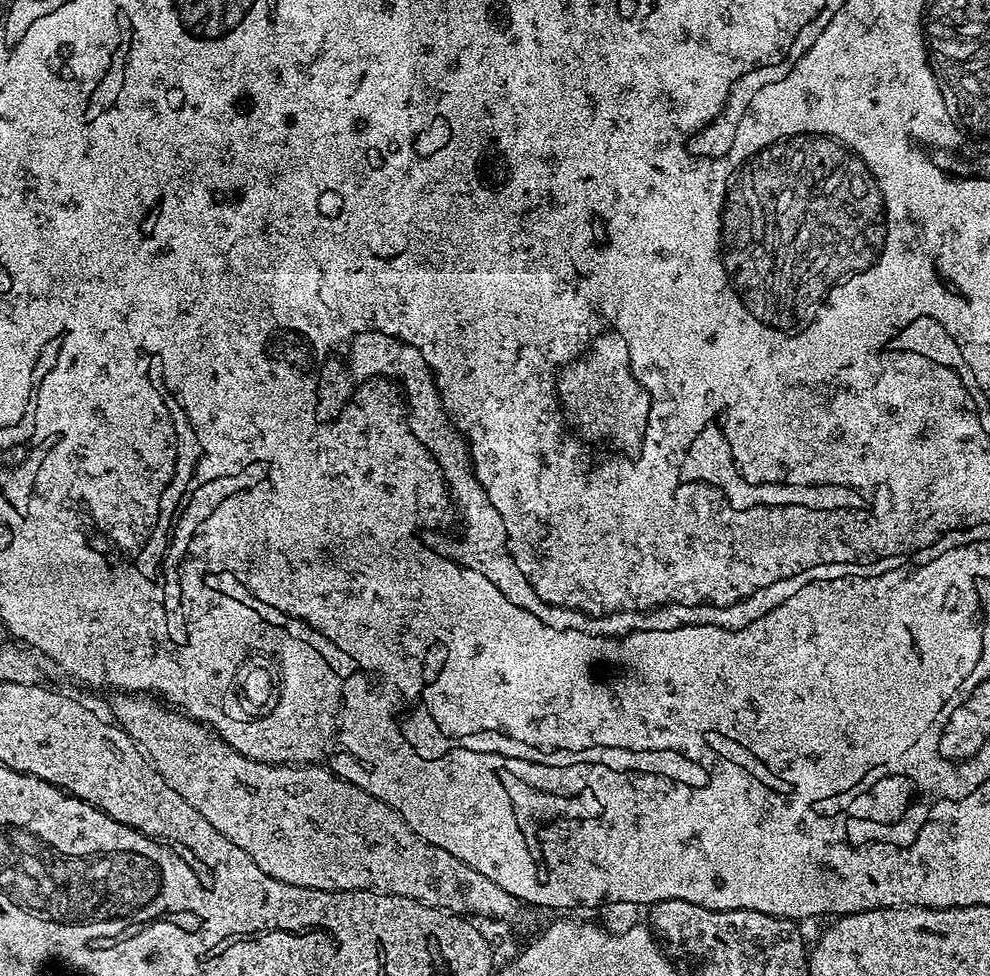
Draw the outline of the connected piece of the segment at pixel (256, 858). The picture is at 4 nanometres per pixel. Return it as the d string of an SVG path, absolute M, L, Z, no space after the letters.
M116 694L113 696L116 696L112 700L112 712L116 715L114 717L115 723L124 729L127 736L136 743L136 747L148 757L149 762L158 770L158 774L162 774L162 778L171 788L178 790L178 794L182 794L182 798L186 798L186 802L190 802L190 806L194 806L194 810L198 810L198 814L202 814L202 818L206 818L206 822L210 822L210 826L214 826L214 830L218 830L218 834L222 834L230 842L234 842L234 846L238 846L238 850L246 850L246 854L250 854L254 866L258 866L258 870L262 870L262 874L270 874L270 878L274 878L278 882L286 882L290 886L322 890L323 892L363 892L371 890L375 893L402 895L406 898L421 900L426 906L444 909L445 912L456 913L458 916L467 918L493 916L496 920L504 920L507 916L515 914L518 901L508 894L502 886L498 886L498 882L492 882L490 878L486 878L486 874L480 874L478 870L474 870L474 866L466 866L466 862L454 858L454 854L446 854L446 850L426 842L426 838L416 834L389 804L382 802L376 796L366 794L366 790L354 786L348 780L343 780L341 776L335 776L332 769L323 763L263 764L257 760L246 758L241 752L231 748L207 724L200 724L197 720L191 720L186 713L161 702L155 695Z

